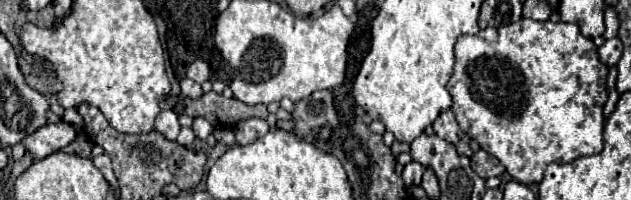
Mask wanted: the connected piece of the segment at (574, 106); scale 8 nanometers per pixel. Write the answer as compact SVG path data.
M520 18L514 24L508 26L500 26L500 28L484 28L474 36L460 36L460 40L456 42L456 66L454 66L454 74L446 86L446 90L452 96L452 110L456 114L458 126L480 144L482 150L486 150L488 154L496 156L506 172L522 184L538 184L542 180L542 174L546 170L546 166L550 162L572 162L578 156L590 156L590 154L598 154L602 150L602 130L604 130L604 104L606 104L606 76L608 76L608 68L604 64L600 64L598 60L598 48L590 38L584 38L580 34L578 24L566 24L566 22L536 22L530 18Z

